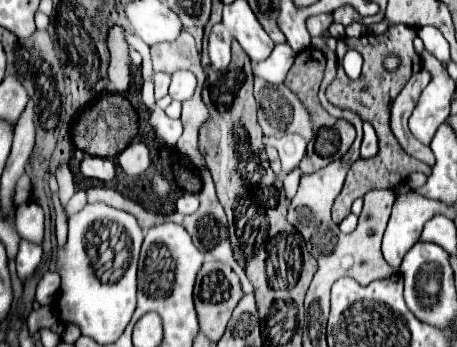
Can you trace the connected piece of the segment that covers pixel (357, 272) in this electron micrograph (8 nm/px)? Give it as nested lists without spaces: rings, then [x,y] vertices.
[[[327,46],[323,48],[323,54],[326,57],[326,68],[323,80],[319,89],[319,100],[323,108],[337,116],[337,119],[344,118],[349,120],[355,130],[357,130],[357,140],[353,142],[353,146],[349,148],[349,152],[343,156],[343,160],[335,160],[329,166],[321,168],[315,174],[301,174],[301,182],[299,182],[299,190],[295,194],[295,198],[291,200],[291,204],[287,206],[287,222],[295,224],[297,232],[303,236],[303,240],[307,242],[309,252],[313,254],[313,258],[319,262],[319,270],[311,282],[311,290],[309,290],[309,300],[315,306],[317,318],[329,314],[329,290],[333,286],[335,280],[349,276],[353,280],[357,280],[359,284],[367,286],[375,280],[383,280],[387,276],[393,276],[399,272],[399,268],[391,268],[385,261],[382,251],[381,242],[386,229],[389,217],[391,215],[392,206],[396,199],[396,192],[393,189],[374,189],[363,196],[363,209],[359,214],[359,222],[355,232],[351,234],[341,234],[337,224],[331,220],[331,206],[335,196],[341,192],[343,188],[343,180],[345,174],[349,170],[349,166],[359,160],[359,144],[361,144],[361,124],[363,120],[357,116],[357,124],[355,124],[355,114],[337,110],[335,106],[331,106],[325,96],[325,88],[327,84],[335,78],[337,73],[337,56],[336,53],[330,50]]]

